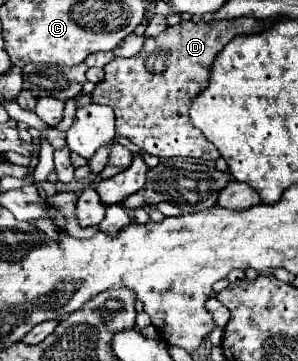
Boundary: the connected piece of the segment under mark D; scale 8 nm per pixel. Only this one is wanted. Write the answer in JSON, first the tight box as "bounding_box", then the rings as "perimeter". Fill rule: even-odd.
{"bounding_box":[93,16,281,162],"perimeter":[[[281,16],[267,20],[233,18],[191,22],[183,20],[177,26],[169,26],[159,36],[147,38],[143,50],[133,58],[115,58],[105,66],[105,78],[95,86],[93,102],[107,104],[117,116],[117,134],[127,136],[135,144],[141,144],[143,152],[157,158],[189,156],[215,162],[219,158],[217,148],[189,122],[189,104],[193,96],[199,96],[209,86],[209,74],[217,54],[235,36],[249,36],[263,32],[275,24]]]}

